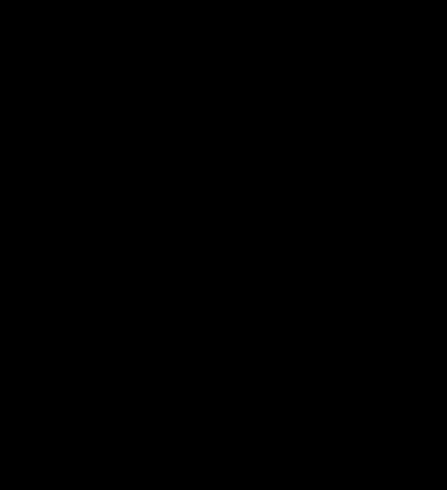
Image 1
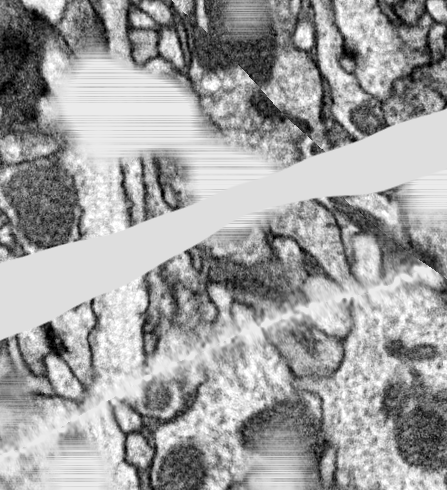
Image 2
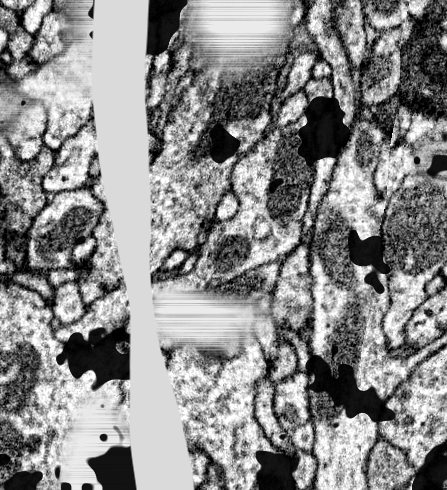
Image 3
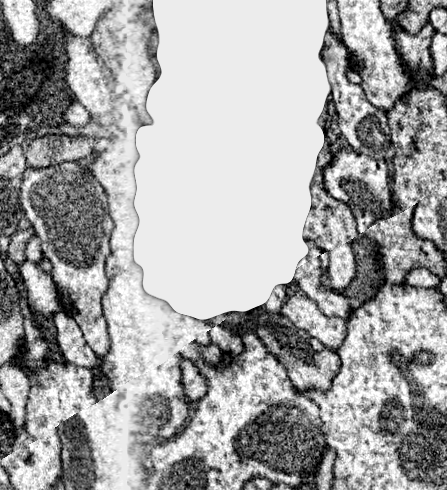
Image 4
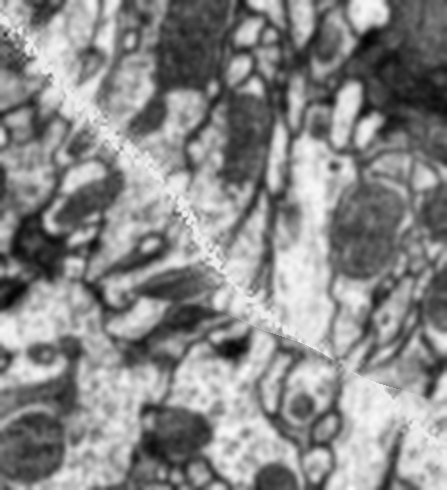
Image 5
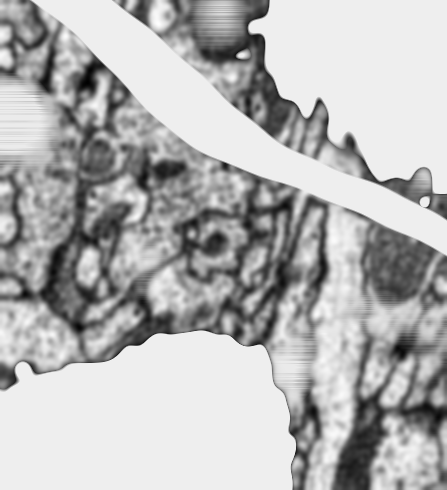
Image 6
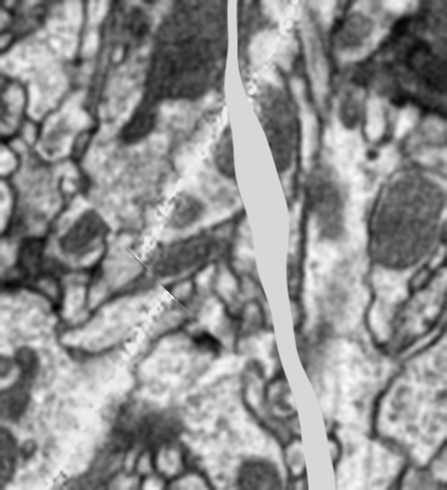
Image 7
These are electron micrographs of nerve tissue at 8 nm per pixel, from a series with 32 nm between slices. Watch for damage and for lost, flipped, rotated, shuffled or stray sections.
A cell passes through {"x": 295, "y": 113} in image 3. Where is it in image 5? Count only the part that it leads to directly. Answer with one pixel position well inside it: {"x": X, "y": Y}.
{"x": 241, "y": 69}

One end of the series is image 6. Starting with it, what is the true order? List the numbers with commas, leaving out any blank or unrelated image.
6, 4, 2, 5, 7, 3

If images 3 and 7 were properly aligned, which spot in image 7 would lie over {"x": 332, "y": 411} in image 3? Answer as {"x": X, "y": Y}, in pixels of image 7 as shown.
{"x": 320, "y": 368}

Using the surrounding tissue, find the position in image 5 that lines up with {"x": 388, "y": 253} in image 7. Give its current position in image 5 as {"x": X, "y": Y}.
{"x": 350, "y": 264}

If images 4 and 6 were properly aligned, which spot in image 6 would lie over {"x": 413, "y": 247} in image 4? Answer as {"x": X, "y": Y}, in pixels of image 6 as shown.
{"x": 15, "y": 255}

